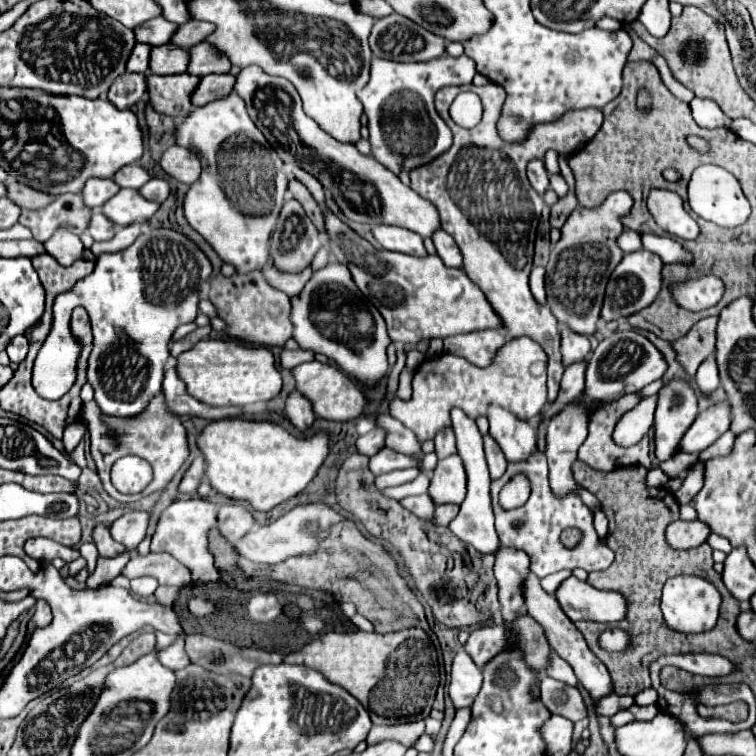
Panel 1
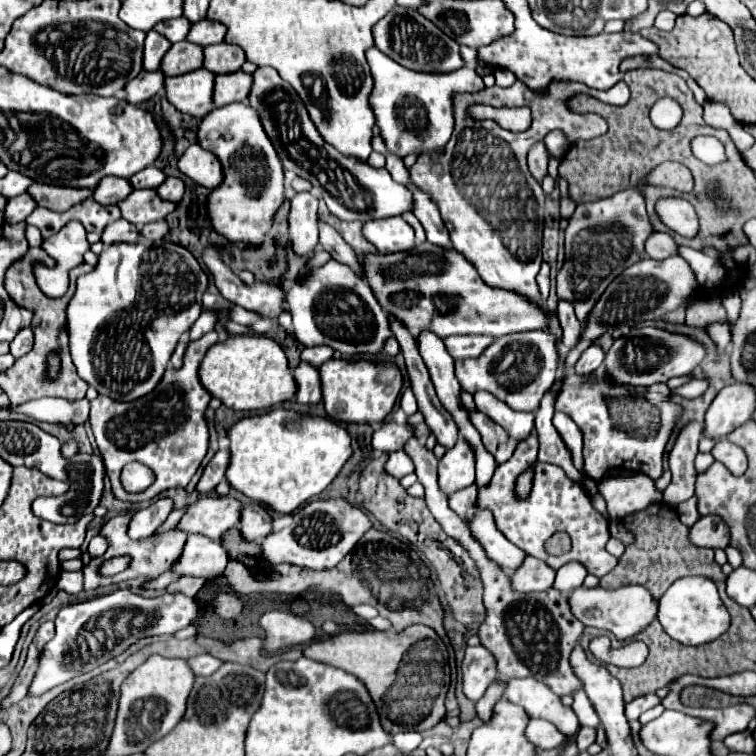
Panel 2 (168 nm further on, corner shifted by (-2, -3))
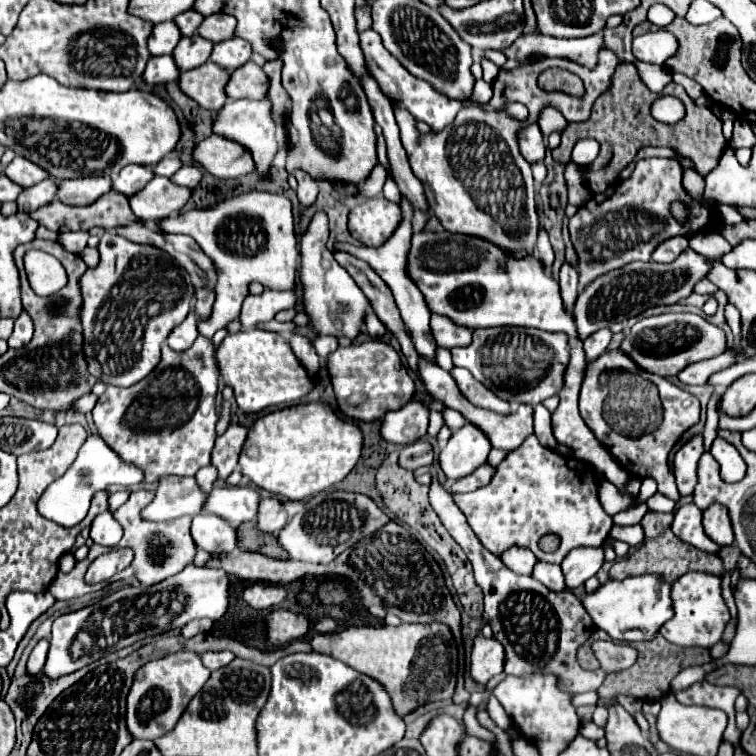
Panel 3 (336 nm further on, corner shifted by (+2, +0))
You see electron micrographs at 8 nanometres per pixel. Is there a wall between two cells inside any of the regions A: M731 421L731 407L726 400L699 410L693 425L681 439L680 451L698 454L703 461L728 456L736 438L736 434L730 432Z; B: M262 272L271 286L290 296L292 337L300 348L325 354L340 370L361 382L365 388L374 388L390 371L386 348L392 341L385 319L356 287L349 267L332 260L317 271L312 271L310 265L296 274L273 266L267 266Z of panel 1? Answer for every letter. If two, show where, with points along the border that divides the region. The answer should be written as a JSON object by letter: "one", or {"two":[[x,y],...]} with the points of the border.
{"A":{"two":[[729,431],[725,431],[698,454]]},"B":{"two":[[313,271],[300,291],[290,297]]}}

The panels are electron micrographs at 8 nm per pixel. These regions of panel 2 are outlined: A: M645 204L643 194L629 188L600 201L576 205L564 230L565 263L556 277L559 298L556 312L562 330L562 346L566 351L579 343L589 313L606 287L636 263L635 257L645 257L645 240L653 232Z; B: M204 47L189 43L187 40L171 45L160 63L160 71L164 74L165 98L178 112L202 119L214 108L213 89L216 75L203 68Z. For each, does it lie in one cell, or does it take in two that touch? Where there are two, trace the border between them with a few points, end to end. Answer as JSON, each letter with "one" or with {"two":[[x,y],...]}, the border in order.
{"A":{"two":[[559,300],[564,299],[572,305],[577,320],[583,326]]},"B":{"two":[[202,66],[183,74],[165,76]]}}

